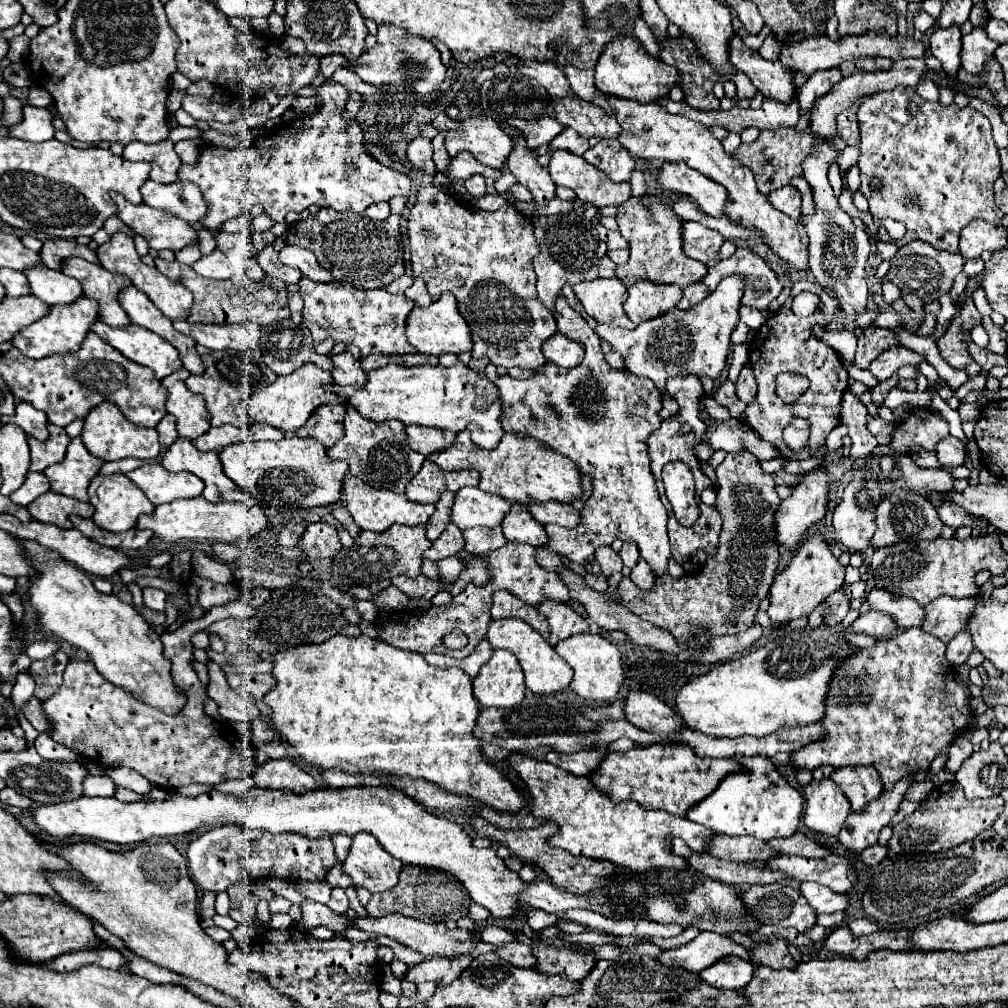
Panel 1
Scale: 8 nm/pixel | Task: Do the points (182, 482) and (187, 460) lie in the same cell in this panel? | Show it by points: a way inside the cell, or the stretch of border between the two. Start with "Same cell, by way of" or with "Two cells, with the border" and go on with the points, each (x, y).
Two cells, with the border (162, 465), (164, 468), (166, 468), (166, 470), (169, 470), (170, 472), (189, 472), (198, 476), (198, 478), (201, 478), (205, 484), (202, 496)

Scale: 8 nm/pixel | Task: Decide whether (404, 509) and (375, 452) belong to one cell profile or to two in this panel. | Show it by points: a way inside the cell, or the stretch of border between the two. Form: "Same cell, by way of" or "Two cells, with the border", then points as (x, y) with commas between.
Two cells, with the border (348, 474), (360, 478), (360, 480), (369, 484), (372, 488), (391, 490), (393, 493), (401, 495), (405, 494)

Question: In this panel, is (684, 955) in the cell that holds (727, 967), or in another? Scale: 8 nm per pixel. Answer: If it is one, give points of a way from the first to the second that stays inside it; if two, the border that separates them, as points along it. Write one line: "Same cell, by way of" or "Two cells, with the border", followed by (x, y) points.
Two cells, with the border (700, 973), (702, 970), (708, 969), (712, 964), (728, 956), (737, 956), (753, 963)

